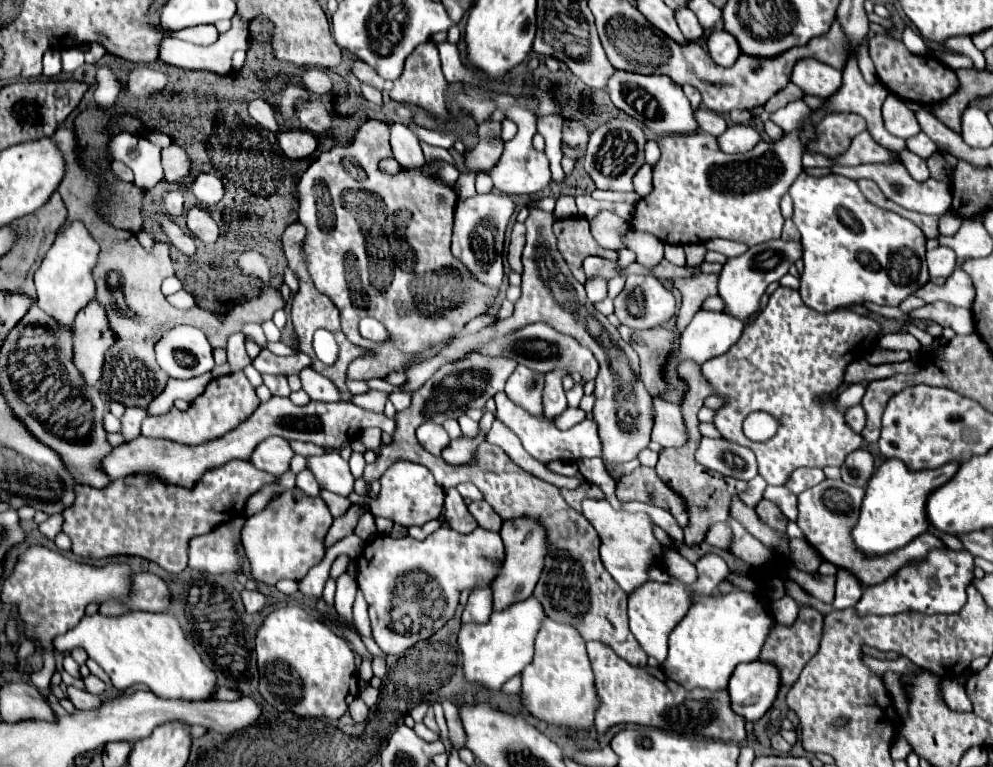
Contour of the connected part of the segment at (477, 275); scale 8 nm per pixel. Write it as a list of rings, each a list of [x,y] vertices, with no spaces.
[[[474,195],[460,199],[454,209],[454,235],[452,235],[452,253],[470,269],[474,279],[496,287],[496,279],[504,277],[502,267],[502,247],[506,225],[514,213],[514,201],[508,195]]]

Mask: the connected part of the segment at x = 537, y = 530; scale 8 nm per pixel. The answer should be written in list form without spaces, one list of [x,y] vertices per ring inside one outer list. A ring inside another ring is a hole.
[[[518,517],[518,519],[504,521],[500,529],[500,537],[504,541],[506,557],[504,557],[504,565],[498,577],[494,579],[494,611],[506,609],[514,601],[522,601],[532,595],[540,579],[540,573],[544,571],[544,557],[548,555],[546,529],[536,519]]]

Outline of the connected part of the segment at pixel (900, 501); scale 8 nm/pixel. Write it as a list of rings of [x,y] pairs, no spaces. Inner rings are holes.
[[[886,459],[872,479],[868,481],[866,497],[860,509],[860,519],[856,527],[852,529],[854,543],[866,553],[866,555],[882,555],[886,551],[900,549],[902,545],[910,543],[914,537],[922,535],[928,529],[928,515],[926,515],[926,501],[928,495],[948,483],[960,463],[950,461],[936,469],[922,469],[922,471],[910,471],[900,459]]]

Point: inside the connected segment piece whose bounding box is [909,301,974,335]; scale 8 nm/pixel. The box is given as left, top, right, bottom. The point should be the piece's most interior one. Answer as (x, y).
(956, 318)

